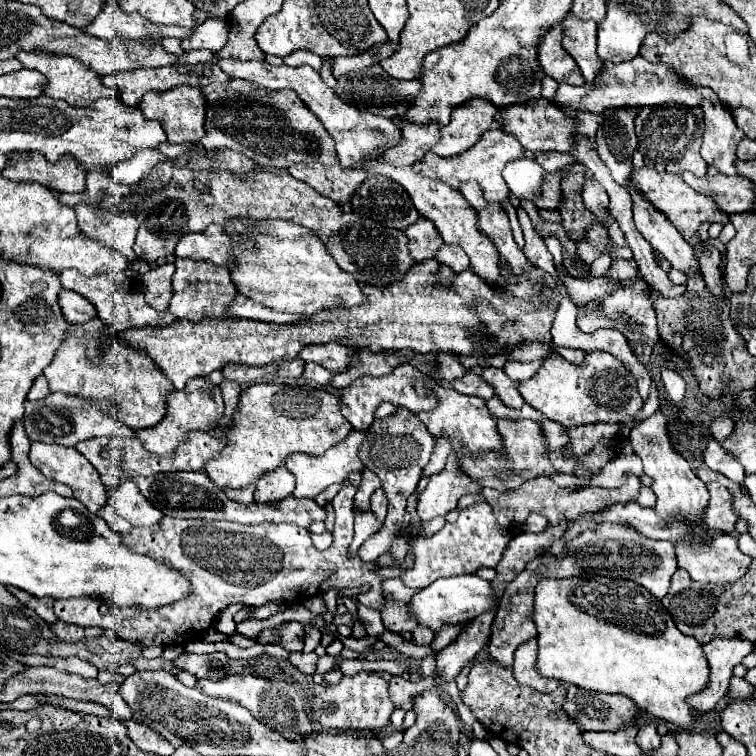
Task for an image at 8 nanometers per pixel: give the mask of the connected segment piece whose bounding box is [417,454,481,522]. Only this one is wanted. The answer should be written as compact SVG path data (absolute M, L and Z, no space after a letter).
M451 454L447 466L439 474L431 476L425 492L419 496L417 514L425 522L437 516L445 516L447 512L457 508L459 498L463 498L465 494L477 494L479 490L481 486L469 480L465 472L461 472L457 456Z

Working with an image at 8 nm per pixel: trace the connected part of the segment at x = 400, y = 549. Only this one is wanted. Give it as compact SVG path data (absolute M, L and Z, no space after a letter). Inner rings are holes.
M477 502L477 504L471 504L469 508L463 508L459 514L459 520L453 524L447 522L437 534L433 534L433 538L417 536L413 540L407 540L407 538L397 536L397 540L393 540L391 554L397 558L397 566L399 566L405 558L405 554L409 550L413 552L415 566L411 570L407 570L405 574L401 574L401 580L405 582L405 586L419 590L443 576L475 574L483 566L495 568L511 538L513 538L513 532L497 524L491 506L485 502Z

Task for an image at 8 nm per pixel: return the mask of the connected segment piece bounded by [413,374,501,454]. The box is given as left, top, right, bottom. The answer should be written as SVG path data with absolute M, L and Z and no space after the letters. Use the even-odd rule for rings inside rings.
M423 374L423 378L413 382L413 388L419 396L435 396L437 398L437 406L427 412L427 414L419 414L419 420L427 426L427 430L439 438L443 434L447 434L451 440L463 442L465 446L469 446L471 454L477 454L481 450L501 450L501 436L497 434L497 420L493 420L485 408L485 400L481 398L473 398L473 396L463 396L455 390L445 390L441 386L441 380L435 374Z

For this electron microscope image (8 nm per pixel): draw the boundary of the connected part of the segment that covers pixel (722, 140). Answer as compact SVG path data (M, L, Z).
M703 100L701 110L705 116L705 134L701 144L703 160L727 176L737 174L733 166L737 158L735 150L745 134L733 124L733 116L729 116L721 104Z

